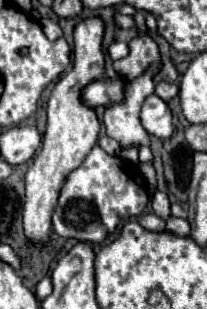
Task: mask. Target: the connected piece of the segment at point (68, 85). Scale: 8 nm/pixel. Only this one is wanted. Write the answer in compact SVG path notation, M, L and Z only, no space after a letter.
M87 17L75 25L73 37L73 69L67 71L65 77L61 77L55 83L55 89L47 103L47 129L43 137L41 151L33 159L33 165L29 165L29 171L25 175L25 207L23 207L23 229L29 239L45 241L51 233L51 213L55 209L59 191L63 187L65 177L83 163L85 155L95 147L99 137L99 117L95 109L87 107L83 103L83 87L95 79L105 77L105 55L103 55L103 35L105 35L105 19L103 17Z

